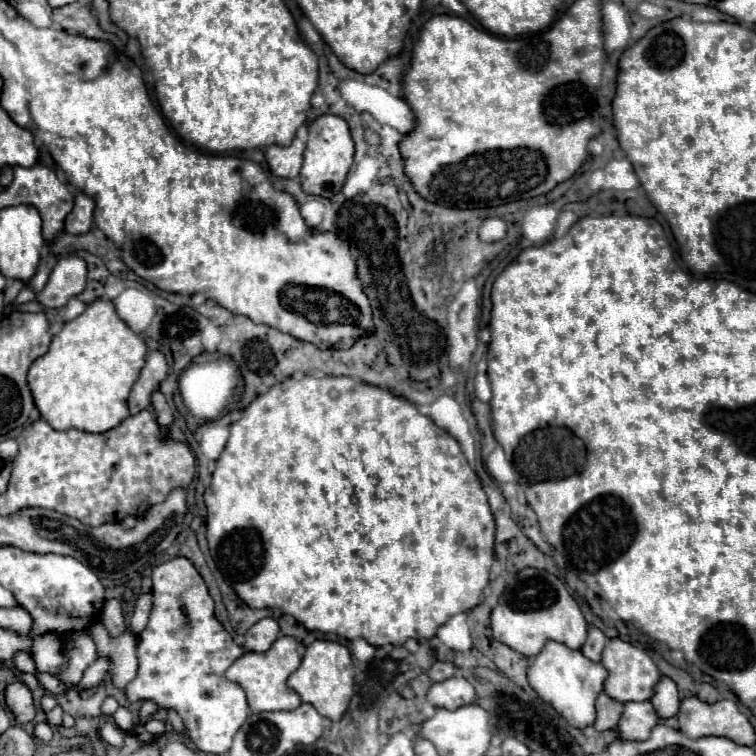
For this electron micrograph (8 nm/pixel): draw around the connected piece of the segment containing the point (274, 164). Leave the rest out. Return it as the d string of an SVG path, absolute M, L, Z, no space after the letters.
M294 138L290 146L268 146L266 148L266 162L270 172L280 178L296 178L302 166L304 156L304 142Z

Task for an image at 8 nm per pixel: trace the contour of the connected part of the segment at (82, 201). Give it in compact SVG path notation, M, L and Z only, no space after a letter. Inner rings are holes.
M78 192L74 210L64 220L64 232L86 234L92 226L92 212L94 212L94 200L90 196Z

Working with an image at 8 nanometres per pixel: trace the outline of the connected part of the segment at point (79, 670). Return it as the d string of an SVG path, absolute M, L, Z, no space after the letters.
M86 630L82 632L70 632L64 634L62 642L62 654L66 656L66 666L56 674L56 678L64 684L76 686L84 674L84 670L98 658L96 644L88 636Z

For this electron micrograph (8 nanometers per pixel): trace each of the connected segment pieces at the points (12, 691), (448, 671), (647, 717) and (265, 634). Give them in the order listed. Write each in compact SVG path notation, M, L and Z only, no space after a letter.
M20 682L10 684L6 688L4 696L6 696L6 704L10 706L10 710L14 712L14 716L20 722L28 722L28 720L34 718L36 708L34 708L34 702L32 702L32 694L24 684L20 684Z
M434 662L432 668L428 670L428 676L432 682L442 682L452 678L456 672L456 666L452 662Z
M628 702L616 730L624 740L646 740L656 724L658 716L650 702Z
M262 618L246 632L246 650L266 652L278 636L280 636L278 622L274 618Z

